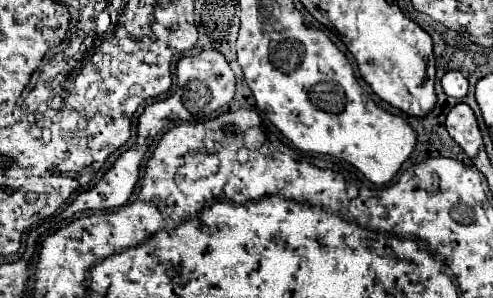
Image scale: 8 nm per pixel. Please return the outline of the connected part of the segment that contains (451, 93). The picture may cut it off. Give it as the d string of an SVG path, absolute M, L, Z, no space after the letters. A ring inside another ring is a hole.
M448 71L442 77L442 89L448 97L462 99L468 93L468 79L460 71Z

